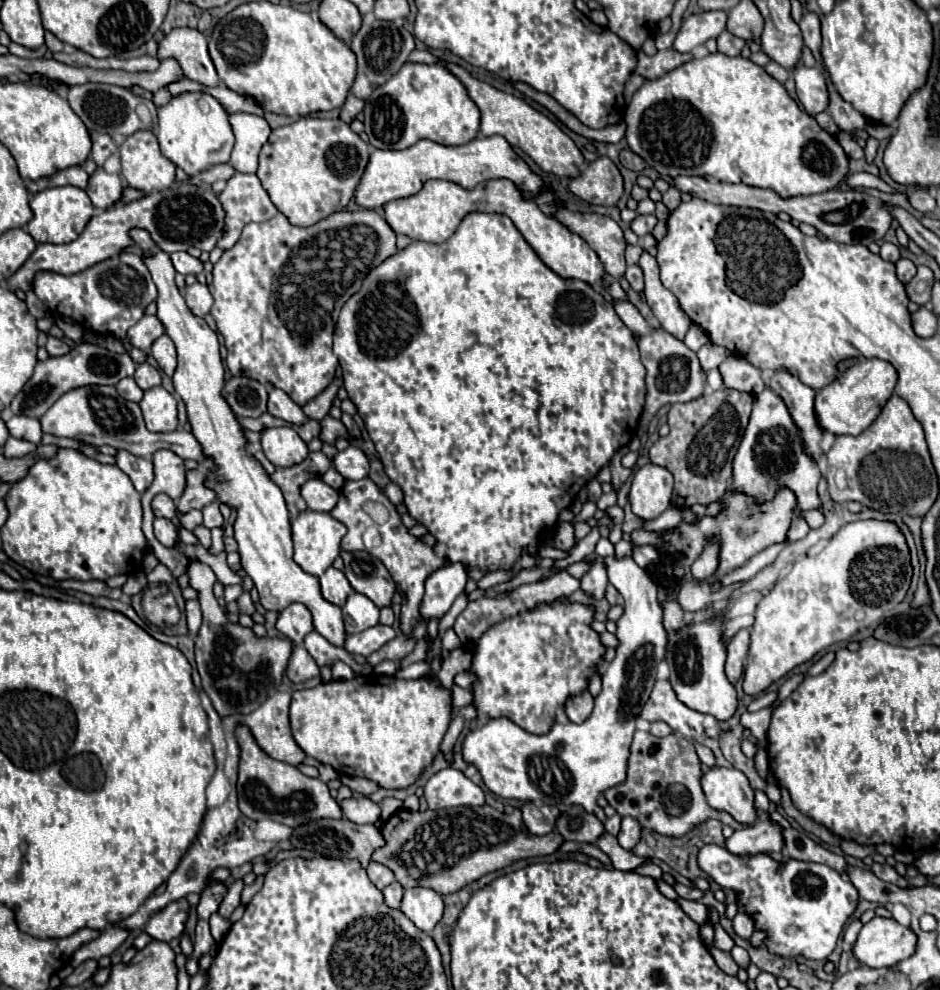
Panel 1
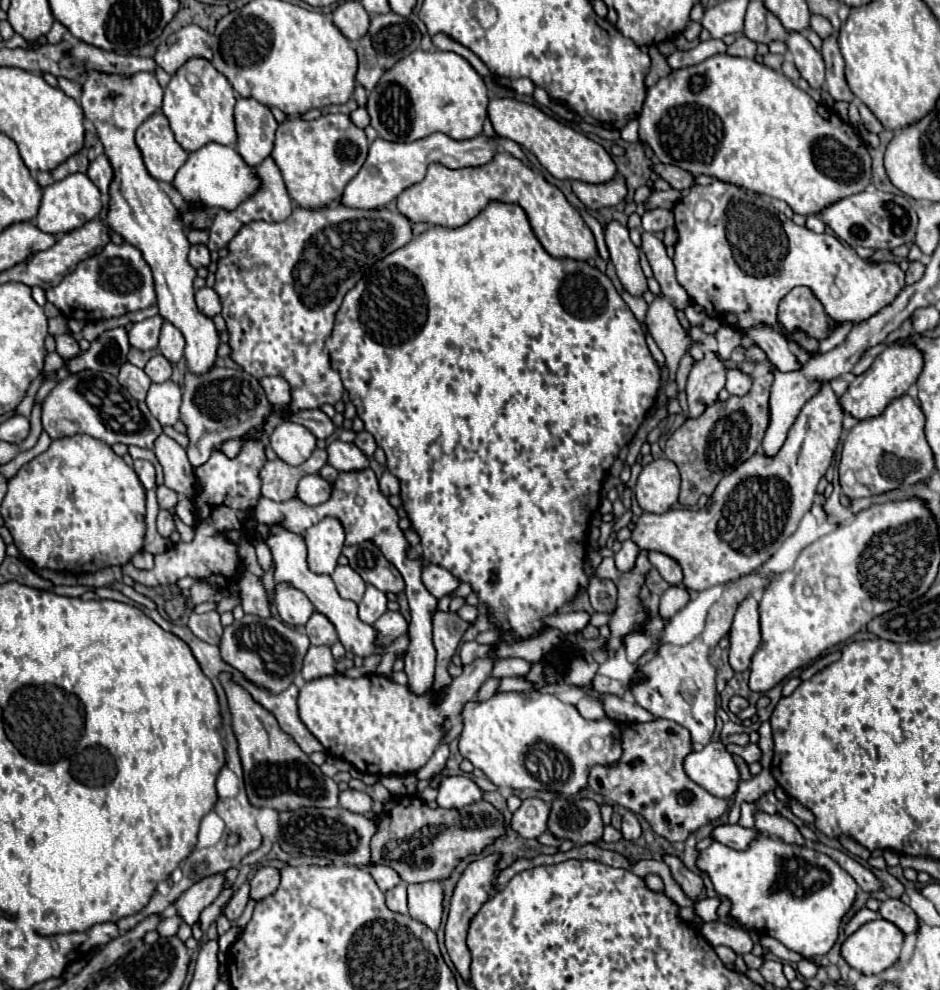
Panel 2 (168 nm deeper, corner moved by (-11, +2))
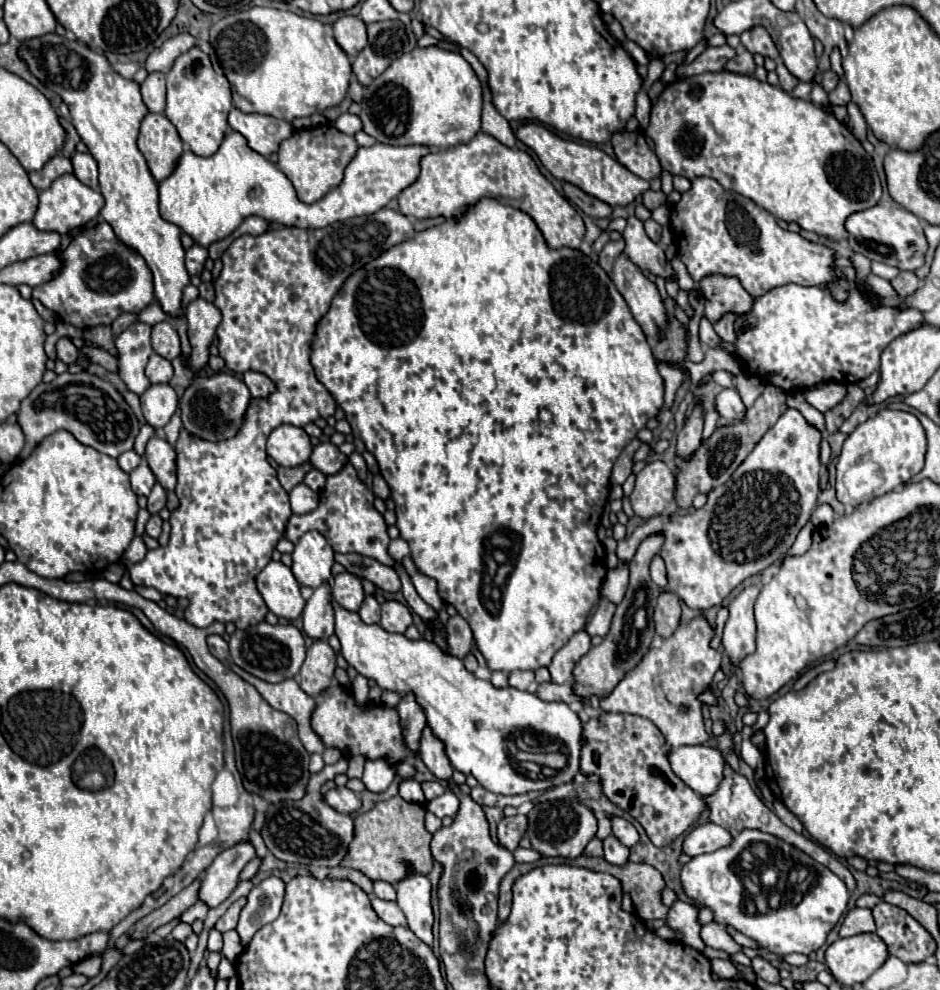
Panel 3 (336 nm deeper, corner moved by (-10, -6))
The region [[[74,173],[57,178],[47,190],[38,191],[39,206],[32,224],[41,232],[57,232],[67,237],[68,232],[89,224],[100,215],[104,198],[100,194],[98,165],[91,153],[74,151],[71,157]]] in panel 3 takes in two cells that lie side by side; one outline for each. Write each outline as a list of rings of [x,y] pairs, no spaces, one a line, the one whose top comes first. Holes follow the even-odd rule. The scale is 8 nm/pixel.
[[[74,151],[74,156],[71,157],[73,164],[74,175],[85,186],[89,186],[92,190],[100,191],[98,179],[98,165],[91,153],[79,153]]]
[[[64,174],[57,178],[47,190],[38,191],[39,206],[37,213],[33,217],[32,224],[41,232],[57,232],[57,234],[67,237],[68,232],[75,228],[89,224],[100,215],[103,209],[104,198],[100,191],[95,191],[85,186],[74,175]]]

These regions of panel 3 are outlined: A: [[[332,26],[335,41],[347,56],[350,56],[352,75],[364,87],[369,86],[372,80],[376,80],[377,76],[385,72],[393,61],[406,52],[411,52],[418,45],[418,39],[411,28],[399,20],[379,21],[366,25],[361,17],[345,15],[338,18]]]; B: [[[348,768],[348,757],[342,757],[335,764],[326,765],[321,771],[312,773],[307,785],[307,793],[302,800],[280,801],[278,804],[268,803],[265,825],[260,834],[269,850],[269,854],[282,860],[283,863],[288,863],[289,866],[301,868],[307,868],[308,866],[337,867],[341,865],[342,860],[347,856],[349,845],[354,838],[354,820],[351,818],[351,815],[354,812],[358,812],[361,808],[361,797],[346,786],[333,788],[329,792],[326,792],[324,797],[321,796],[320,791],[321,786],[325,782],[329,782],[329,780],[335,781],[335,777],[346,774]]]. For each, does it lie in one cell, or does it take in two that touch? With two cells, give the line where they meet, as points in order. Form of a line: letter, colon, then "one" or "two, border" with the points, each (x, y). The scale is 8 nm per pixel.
A: two, border (366, 25), (367, 42), (351, 60)
B: two, border (323, 797), (332, 807), (350, 815)

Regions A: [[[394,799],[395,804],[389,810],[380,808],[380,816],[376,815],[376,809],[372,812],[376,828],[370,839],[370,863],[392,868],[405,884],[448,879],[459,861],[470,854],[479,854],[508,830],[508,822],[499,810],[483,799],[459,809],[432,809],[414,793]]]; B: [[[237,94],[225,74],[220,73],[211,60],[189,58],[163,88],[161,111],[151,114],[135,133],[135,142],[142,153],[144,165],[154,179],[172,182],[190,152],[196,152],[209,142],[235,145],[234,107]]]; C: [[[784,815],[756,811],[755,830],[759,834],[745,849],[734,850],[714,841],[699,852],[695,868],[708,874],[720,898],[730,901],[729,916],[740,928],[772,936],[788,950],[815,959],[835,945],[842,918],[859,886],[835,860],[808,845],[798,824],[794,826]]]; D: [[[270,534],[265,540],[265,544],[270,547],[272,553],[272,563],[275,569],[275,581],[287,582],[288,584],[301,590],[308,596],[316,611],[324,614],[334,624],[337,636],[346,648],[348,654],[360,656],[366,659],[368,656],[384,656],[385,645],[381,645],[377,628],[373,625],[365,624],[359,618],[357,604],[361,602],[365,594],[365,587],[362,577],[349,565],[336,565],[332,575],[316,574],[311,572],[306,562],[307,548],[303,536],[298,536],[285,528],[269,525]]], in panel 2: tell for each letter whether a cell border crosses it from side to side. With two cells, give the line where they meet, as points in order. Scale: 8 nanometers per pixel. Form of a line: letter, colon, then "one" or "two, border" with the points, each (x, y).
A: one
B: two, border (161, 110), (169, 123), (174, 138), (189, 152)
C: two, border (759, 833), (763, 831), (771, 835), (780, 836), (787, 843), (807, 845)
D: two, border (331, 575), (330, 577), (337, 593), (345, 599), (350, 599), (356, 605)

